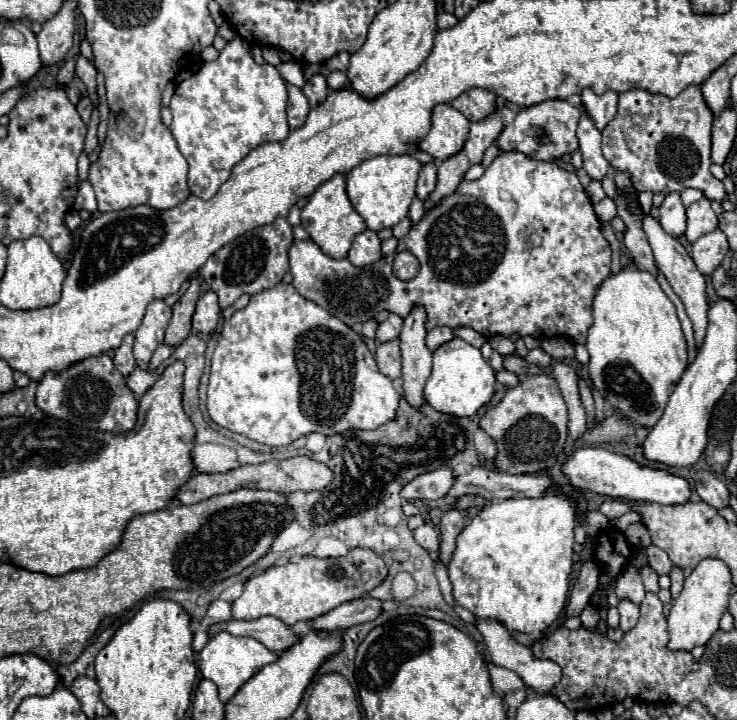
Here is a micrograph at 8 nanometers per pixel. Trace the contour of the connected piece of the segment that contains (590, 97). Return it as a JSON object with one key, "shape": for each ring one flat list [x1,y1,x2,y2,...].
{"shape":[[582,90,580,100,582,100,582,110,592,118,592,122,598,130,602,130,616,116,618,94,612,90,604,92,600,96,596,96,592,90]]}

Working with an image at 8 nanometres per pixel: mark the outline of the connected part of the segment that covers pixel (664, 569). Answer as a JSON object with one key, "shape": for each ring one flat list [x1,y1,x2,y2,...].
{"shape":[[648,546,646,554,648,554,648,564,652,566,654,572,658,572,658,574,670,574,672,562,670,562,670,558,668,558,668,554,664,550,660,550,658,546]]}

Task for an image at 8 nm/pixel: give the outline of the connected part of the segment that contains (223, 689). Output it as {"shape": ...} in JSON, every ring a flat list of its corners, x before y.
{"shape":[[222,630,220,634,212,636,208,640,208,644,202,648,202,652,198,654,198,670,202,672,202,676,206,680,212,680,218,686,220,692,220,700,226,704,238,690,242,684,246,684,260,668,264,668,266,664,272,664,278,660,278,654,270,652,264,644,260,644,254,638,240,638,240,636,232,636,226,630]]}

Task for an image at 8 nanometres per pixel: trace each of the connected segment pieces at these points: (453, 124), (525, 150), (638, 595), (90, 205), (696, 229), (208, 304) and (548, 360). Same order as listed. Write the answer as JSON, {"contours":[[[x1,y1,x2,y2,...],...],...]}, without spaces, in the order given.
{"contours":[[[438,104,432,110,430,132,418,142,418,150,428,152,436,160,446,160,460,152,468,138,470,122,450,104]],[[560,98,544,100,540,104,534,104,530,108,524,108,522,112,518,112,514,122,502,130,496,144,502,152,516,150,534,160,556,162,564,154,574,154,574,150,578,150,578,138,576,138,578,120,580,120,580,108,568,104,566,100,560,100]],[[626,564,618,576,618,582,616,582,616,594,618,598,628,598,632,600,634,604,640,604,644,600,644,586,642,586,642,578,640,578,640,572,632,566,632,564]],[[82,182,80,188,78,188,78,196,74,200,74,208,76,210,88,210,90,214,96,212,96,196,94,196,94,190,88,182]],[[700,198,698,202,694,202,692,206,686,208,686,216,688,216,688,226,686,226,686,240,692,244,696,242,700,236,716,230,716,214,710,208,710,200,708,198]],[[206,292,204,296,198,298,196,312,192,316,192,328,200,334,210,334,216,330,218,322,220,322,218,298,214,292]],[[534,348,534,350,530,350,528,356,526,356,526,360,528,360,530,364,540,366,540,368,548,368,548,366,552,364,552,356,546,354,542,348]]]}

